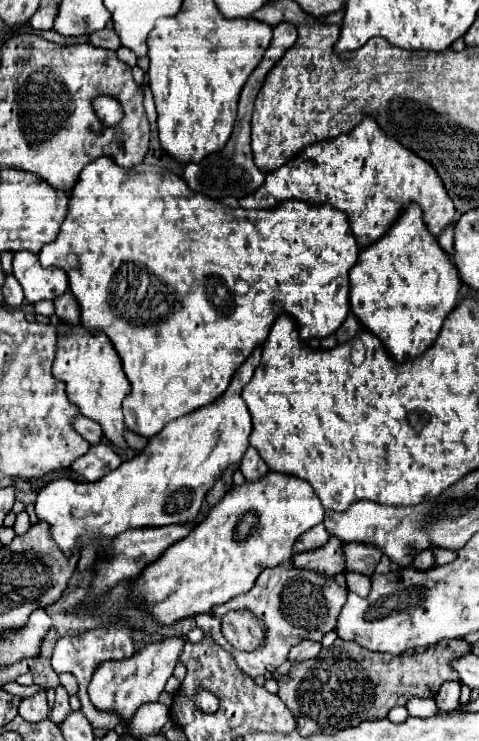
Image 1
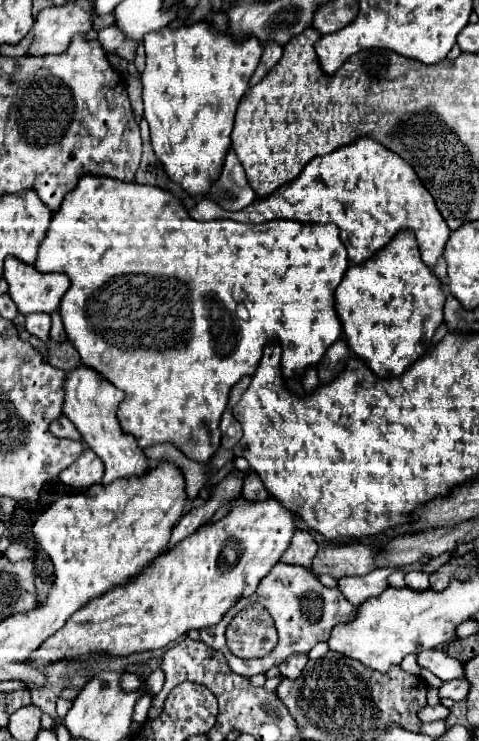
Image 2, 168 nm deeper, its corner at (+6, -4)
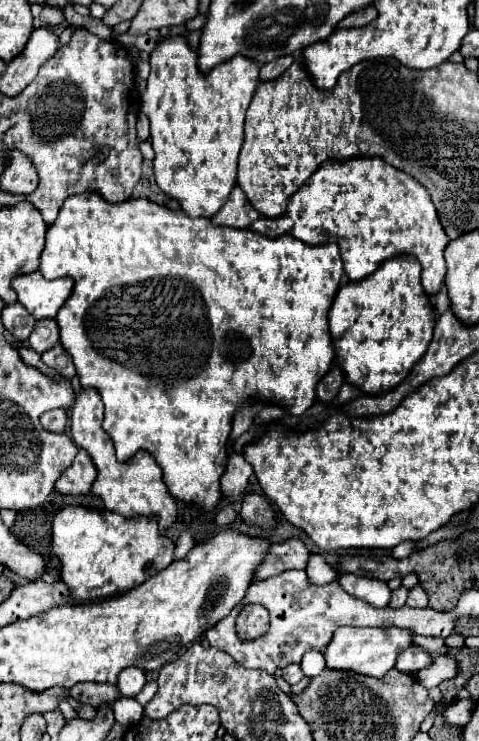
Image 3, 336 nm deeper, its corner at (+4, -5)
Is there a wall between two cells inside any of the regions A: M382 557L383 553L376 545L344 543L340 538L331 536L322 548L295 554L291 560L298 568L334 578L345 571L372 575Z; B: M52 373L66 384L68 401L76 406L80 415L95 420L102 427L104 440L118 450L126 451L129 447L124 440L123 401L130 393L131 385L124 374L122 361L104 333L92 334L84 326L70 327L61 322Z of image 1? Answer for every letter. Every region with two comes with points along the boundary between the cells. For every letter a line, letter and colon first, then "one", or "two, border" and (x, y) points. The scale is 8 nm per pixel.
A: two, border (345, 543), (342, 546), (345, 570)
B: one

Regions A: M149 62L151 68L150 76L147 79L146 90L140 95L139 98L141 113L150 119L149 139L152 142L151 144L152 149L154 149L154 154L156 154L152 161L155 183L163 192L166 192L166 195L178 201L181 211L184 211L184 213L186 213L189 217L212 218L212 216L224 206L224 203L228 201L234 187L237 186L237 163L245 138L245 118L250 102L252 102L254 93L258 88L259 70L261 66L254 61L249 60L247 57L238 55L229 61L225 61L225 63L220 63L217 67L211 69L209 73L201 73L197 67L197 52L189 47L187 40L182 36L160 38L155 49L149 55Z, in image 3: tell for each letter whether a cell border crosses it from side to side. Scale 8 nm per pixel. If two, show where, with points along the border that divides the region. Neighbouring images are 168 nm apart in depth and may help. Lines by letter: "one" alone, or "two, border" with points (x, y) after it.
A: one

